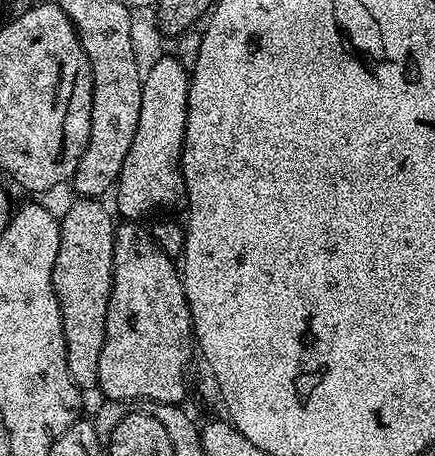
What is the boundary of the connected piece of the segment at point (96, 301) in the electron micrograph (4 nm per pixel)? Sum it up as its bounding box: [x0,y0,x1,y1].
[52,197,116,391]

